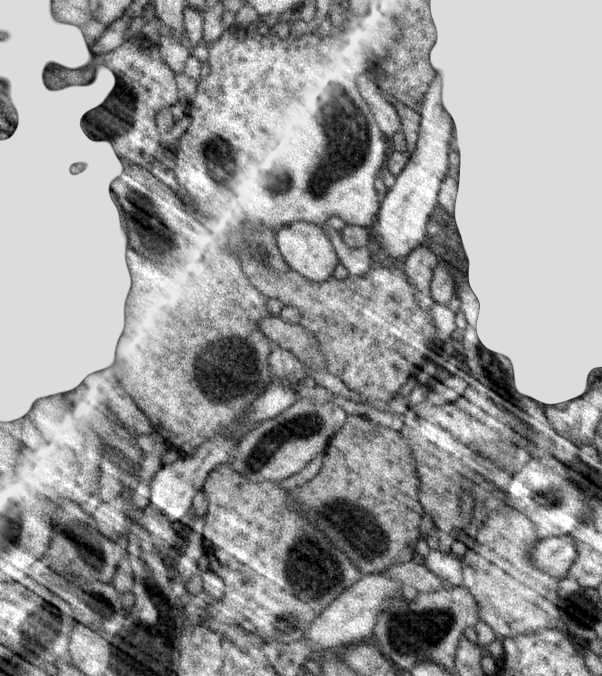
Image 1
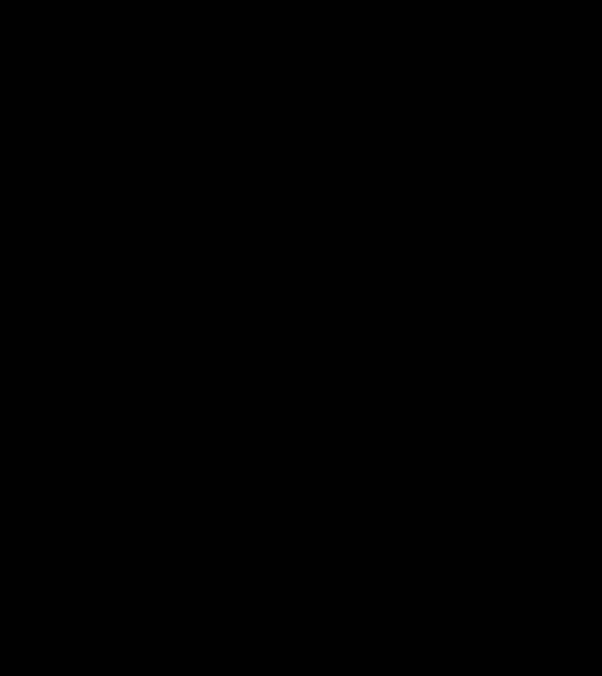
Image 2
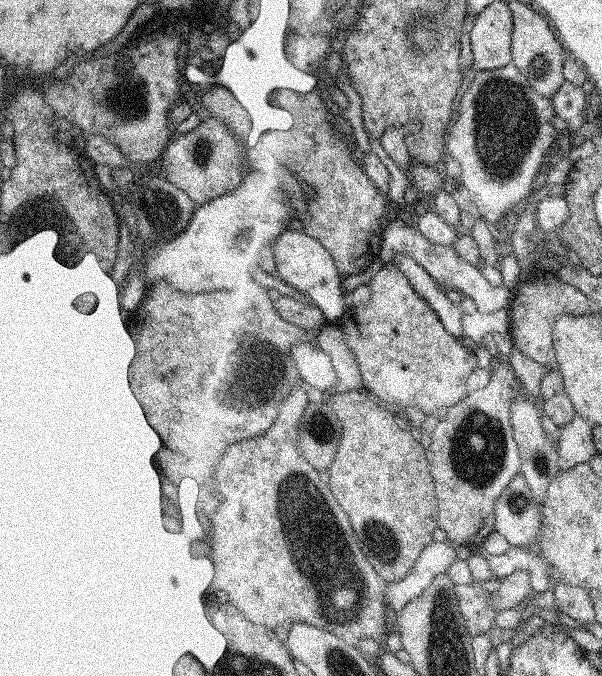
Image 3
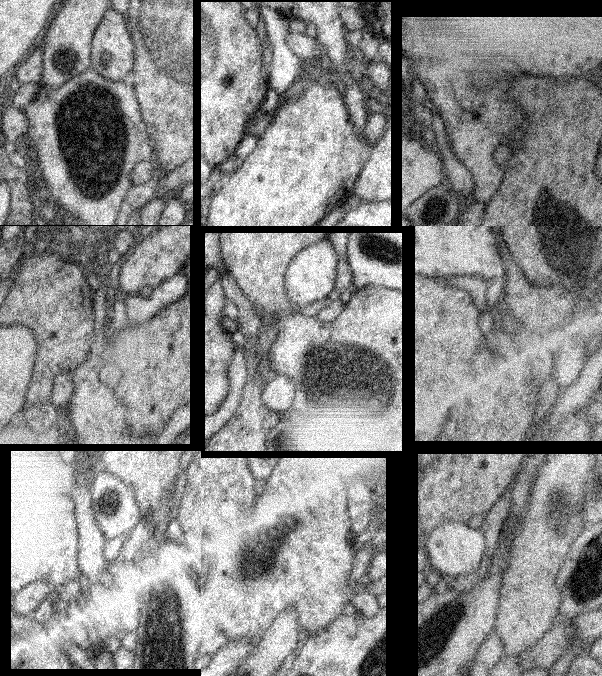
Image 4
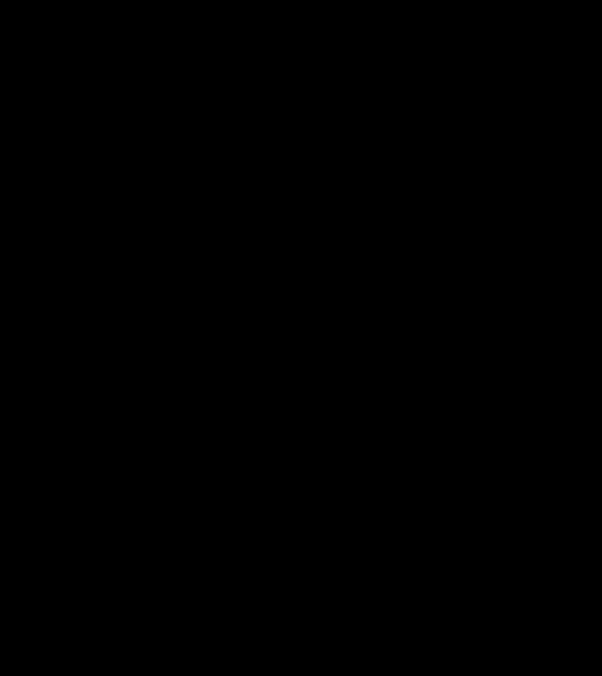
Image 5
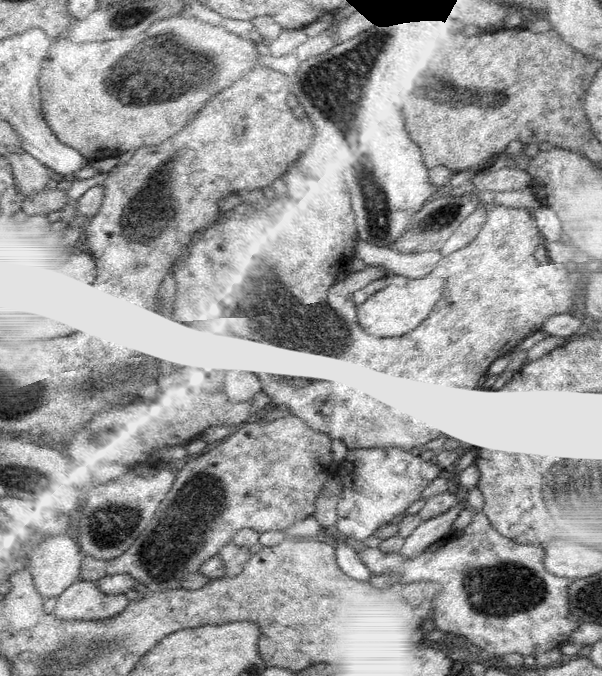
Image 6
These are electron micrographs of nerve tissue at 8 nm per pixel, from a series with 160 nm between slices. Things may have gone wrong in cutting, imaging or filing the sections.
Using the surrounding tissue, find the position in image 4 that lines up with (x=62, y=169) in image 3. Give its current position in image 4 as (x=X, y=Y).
(x=544, y=174)

